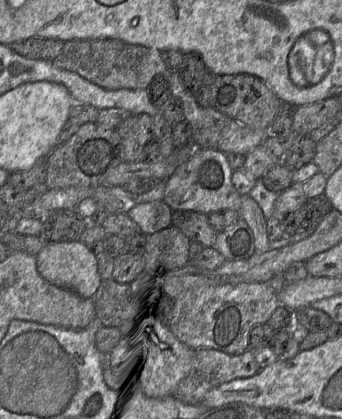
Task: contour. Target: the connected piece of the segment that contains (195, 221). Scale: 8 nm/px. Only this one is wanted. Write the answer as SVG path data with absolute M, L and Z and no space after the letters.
M172 211L171 225L178 228L191 242L214 247L218 233L209 222L209 215L194 211Z

